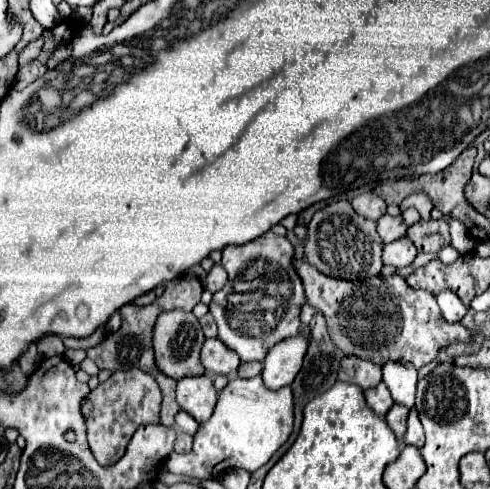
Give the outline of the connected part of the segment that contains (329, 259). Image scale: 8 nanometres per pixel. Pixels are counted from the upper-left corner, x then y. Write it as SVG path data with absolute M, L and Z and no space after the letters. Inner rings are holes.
M337 200L317 210L307 224L307 230L305 258L325 276L341 280L365 280L381 274L383 240L375 230L375 222L359 216L347 200Z

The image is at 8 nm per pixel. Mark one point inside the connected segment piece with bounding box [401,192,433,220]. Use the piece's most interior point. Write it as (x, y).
(419, 201)

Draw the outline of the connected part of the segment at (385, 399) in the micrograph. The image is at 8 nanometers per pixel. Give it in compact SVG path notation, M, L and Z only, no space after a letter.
M377 384L375 388L367 390L365 392L365 398L367 398L367 404L371 406L373 412L377 412L379 416L385 416L389 412L389 408L393 406L393 398L389 394L389 390L385 388L385 384Z

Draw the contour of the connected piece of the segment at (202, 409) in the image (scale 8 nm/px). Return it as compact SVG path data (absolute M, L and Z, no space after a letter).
M201 374L201 376L195 376L195 378L187 376L187 378L181 378L181 380L177 382L177 402L179 402L179 406L181 406L183 410L187 410L199 424L211 418L213 408L215 408L215 404L217 404L217 396L219 396L219 394L217 394L217 390L215 390L215 386L213 386L213 378L211 378L209 374Z

